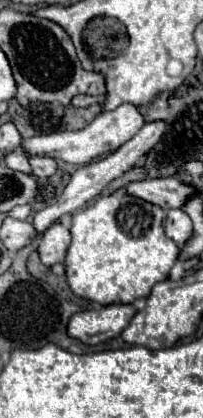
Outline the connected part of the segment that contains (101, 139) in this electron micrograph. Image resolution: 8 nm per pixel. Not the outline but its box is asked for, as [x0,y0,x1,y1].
[23,103,145,165]

